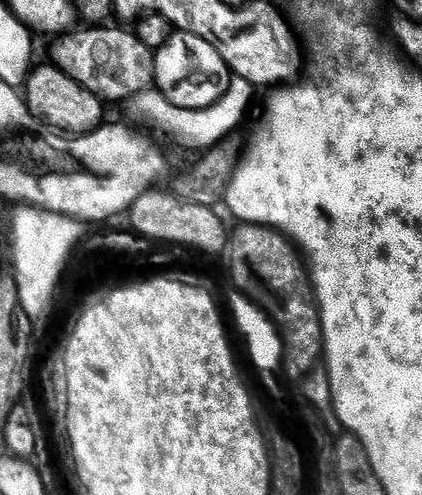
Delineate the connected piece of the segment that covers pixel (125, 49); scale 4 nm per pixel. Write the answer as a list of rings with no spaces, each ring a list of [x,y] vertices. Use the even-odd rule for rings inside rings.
[[[83,27],[80,33],[64,32],[56,40],[60,41],[55,45],[53,64],[104,102],[138,98],[155,85],[155,53],[137,34],[107,28],[111,27]]]

